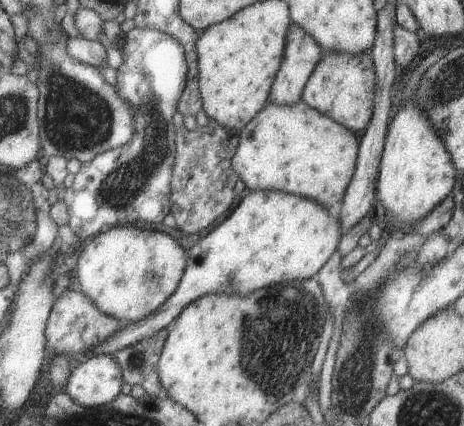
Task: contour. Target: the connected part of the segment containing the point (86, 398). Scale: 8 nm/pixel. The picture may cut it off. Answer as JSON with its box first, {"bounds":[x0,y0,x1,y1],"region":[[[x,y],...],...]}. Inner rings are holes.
{"bounds":[65,354,124,407],"region":[[[96,354],[76,364],[65,392],[81,406],[98,407],[121,394],[124,378],[120,364],[110,354]]]}

